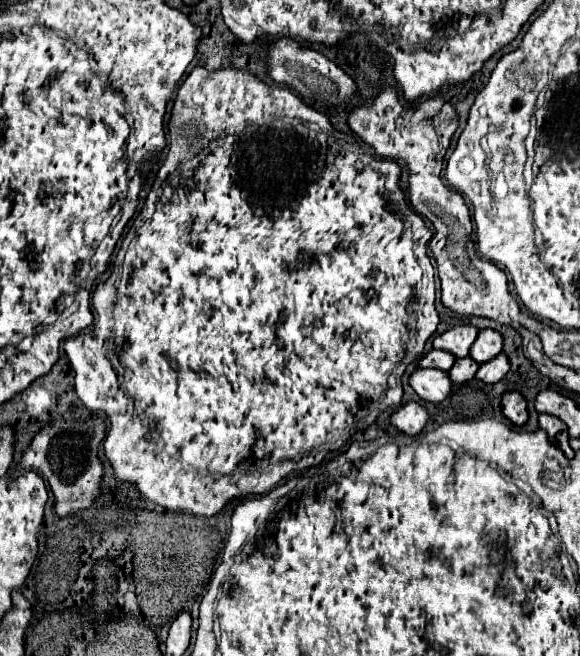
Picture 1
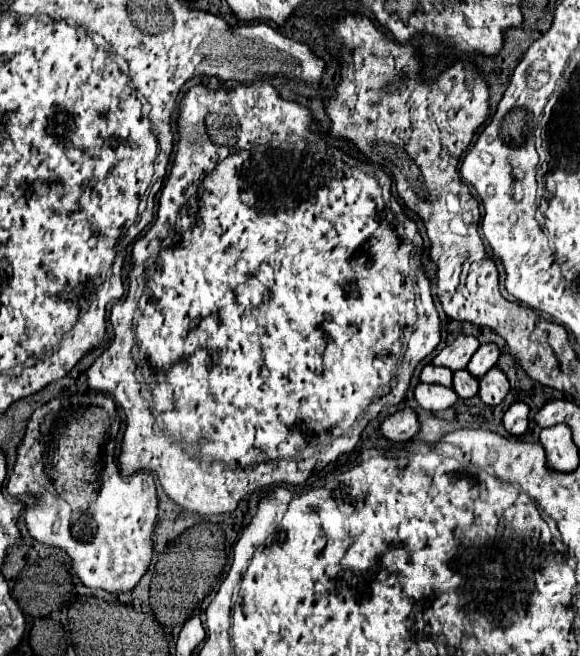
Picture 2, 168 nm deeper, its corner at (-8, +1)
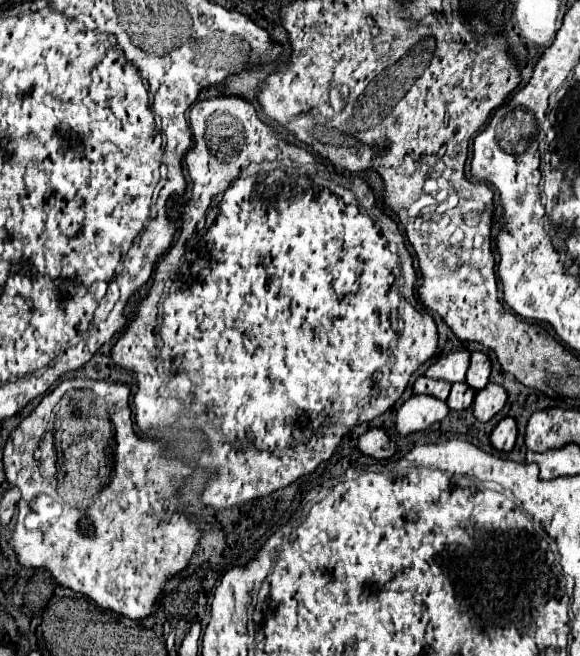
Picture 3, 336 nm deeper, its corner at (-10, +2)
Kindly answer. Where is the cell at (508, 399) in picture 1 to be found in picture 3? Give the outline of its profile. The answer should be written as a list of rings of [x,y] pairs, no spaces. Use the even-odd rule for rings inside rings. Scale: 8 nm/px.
[[[506,416],[504,420],[498,422],[498,426],[490,434],[490,444],[498,452],[510,452],[516,442],[516,422],[514,418]]]

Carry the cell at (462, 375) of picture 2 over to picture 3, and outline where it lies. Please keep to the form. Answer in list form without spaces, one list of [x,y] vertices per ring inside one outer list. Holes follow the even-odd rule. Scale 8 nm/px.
[[[462,382],[462,384],[452,386],[446,404],[450,410],[466,410],[472,406],[472,400],[474,400],[474,390],[464,386],[464,382]]]

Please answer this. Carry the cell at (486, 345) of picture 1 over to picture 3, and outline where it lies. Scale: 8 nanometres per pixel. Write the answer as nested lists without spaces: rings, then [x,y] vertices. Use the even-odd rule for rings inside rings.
[[[474,352],[472,358],[470,358],[466,384],[472,390],[478,392],[478,390],[482,390],[488,384],[488,378],[490,378],[490,360],[488,360],[488,356],[482,354],[482,352]]]

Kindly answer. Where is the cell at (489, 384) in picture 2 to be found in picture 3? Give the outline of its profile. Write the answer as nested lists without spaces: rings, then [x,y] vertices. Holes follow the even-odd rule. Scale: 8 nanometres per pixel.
[[[488,384],[486,388],[482,388],[480,392],[476,392],[476,398],[474,398],[474,418],[478,422],[488,422],[504,404],[506,404],[506,390],[498,384]]]

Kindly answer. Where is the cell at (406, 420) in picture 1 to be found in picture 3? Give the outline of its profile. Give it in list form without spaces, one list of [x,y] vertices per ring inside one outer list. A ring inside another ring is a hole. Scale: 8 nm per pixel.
[[[372,428],[366,434],[362,434],[356,442],[356,448],[360,454],[374,458],[374,460],[386,460],[394,454],[394,442],[382,428]]]

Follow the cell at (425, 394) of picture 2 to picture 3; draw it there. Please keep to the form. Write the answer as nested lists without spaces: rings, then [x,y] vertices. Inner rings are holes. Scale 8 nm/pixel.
[[[410,396],[396,412],[394,434],[404,438],[408,434],[426,430],[434,422],[442,422],[448,412],[450,410],[446,408],[446,402],[438,402],[438,398]]]

